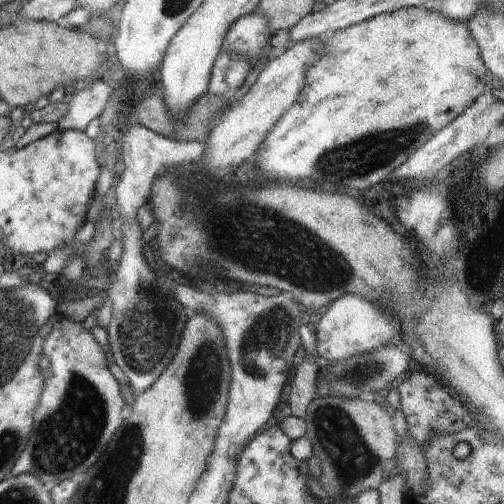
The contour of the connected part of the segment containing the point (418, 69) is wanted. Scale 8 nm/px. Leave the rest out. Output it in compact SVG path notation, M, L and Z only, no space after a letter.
M427 6L406 7L391 13L379 14L344 30L336 31L323 42L323 49L325 50L323 56L306 71L307 83L302 89L301 98L282 115L256 154L266 178L272 178L282 184L304 184L318 191L326 191L330 188L340 190L340 187L368 190L378 182L387 181L394 169L397 169L422 144L426 144L435 134L460 116L477 99L477 96L489 89L490 76L480 56L478 43L470 32L469 21L428 10Z

